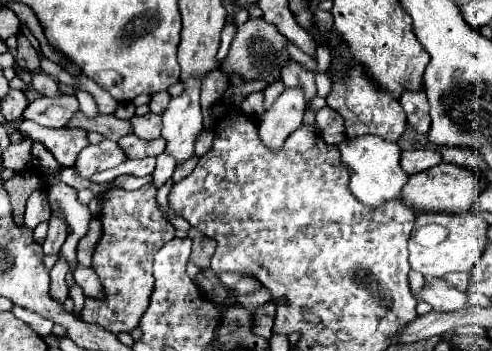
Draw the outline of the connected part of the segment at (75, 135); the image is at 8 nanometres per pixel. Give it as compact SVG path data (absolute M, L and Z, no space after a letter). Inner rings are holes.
M23 119L19 131L23 135L29 135L31 139L41 141L53 153L57 163L63 167L73 165L81 149L89 145L87 133L81 129L51 129Z

